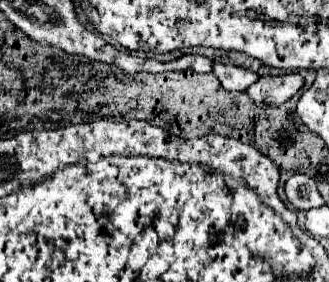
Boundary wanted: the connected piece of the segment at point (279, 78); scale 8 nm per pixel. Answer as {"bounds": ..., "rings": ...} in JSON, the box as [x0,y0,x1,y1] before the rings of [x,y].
{"bounds":[247,73,305,105],"rings":[[[297,73],[267,75],[267,77],[261,77],[257,83],[253,83],[247,89],[247,95],[257,103],[281,105],[287,99],[291,99],[303,87],[303,83],[305,83],[303,77]]]}

